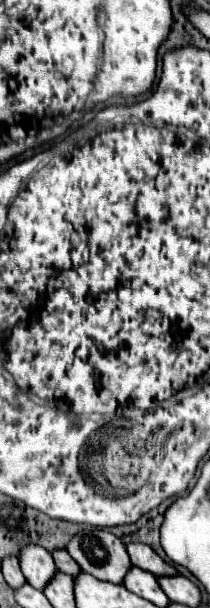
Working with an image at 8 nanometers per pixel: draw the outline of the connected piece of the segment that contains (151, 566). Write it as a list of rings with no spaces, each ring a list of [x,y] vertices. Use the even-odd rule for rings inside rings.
[[[129,543],[127,545],[127,553],[131,557],[131,563],[149,571],[149,573],[155,573],[157,577],[159,575],[175,575],[175,567],[167,561],[163,561],[149,545],[145,543]]]

